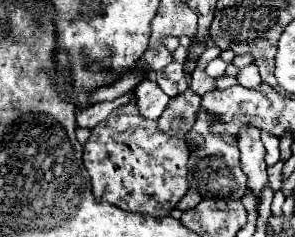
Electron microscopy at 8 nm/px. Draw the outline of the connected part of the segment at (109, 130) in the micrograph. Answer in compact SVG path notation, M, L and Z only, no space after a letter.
M135 98L95 126L83 148L83 164L91 176L93 194L99 202L159 218L169 216L189 190L185 168L189 158L187 144L159 132L157 122L145 120L139 114Z

